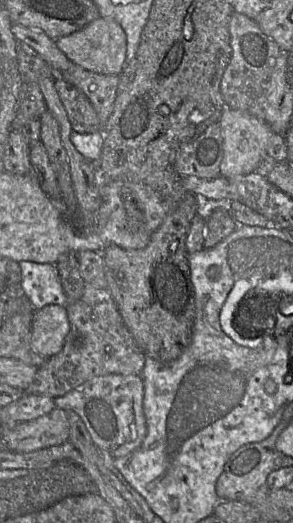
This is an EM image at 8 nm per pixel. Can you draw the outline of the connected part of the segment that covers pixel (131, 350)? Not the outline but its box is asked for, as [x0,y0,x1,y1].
[22,284,146,398]

